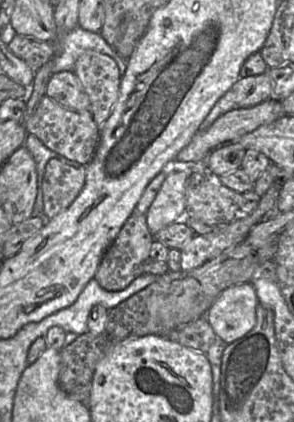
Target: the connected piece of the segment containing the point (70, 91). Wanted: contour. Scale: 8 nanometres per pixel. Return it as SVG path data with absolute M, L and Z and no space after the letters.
M71 71L53 74L46 87L46 95L64 108L89 111L90 101L79 78Z

